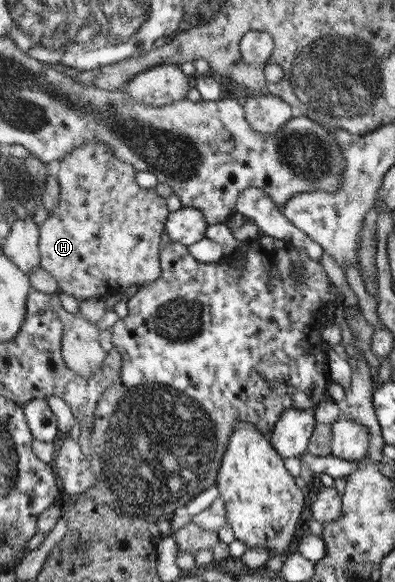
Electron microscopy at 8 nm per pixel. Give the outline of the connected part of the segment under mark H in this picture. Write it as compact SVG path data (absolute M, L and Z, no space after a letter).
M83 141L80 147L69 153L68 158L62 164L59 172L59 180L61 184L62 196L61 204L54 211L50 212L49 218L41 227L41 254L43 257L42 267L46 268L52 275L55 275L60 282L60 293L69 293L72 297L76 297L80 301L88 299L88 297L105 298L116 291L124 291L131 285L140 287L144 284L152 284L154 280L161 277L162 265L158 261L158 253L160 251L160 243L162 243L162 231L164 231L164 223L168 221L168 209L166 209L166 200L156 195L155 189L144 190L136 181L137 168L130 165L126 161L122 161L117 154L113 152L110 145L106 145L104 141Z

